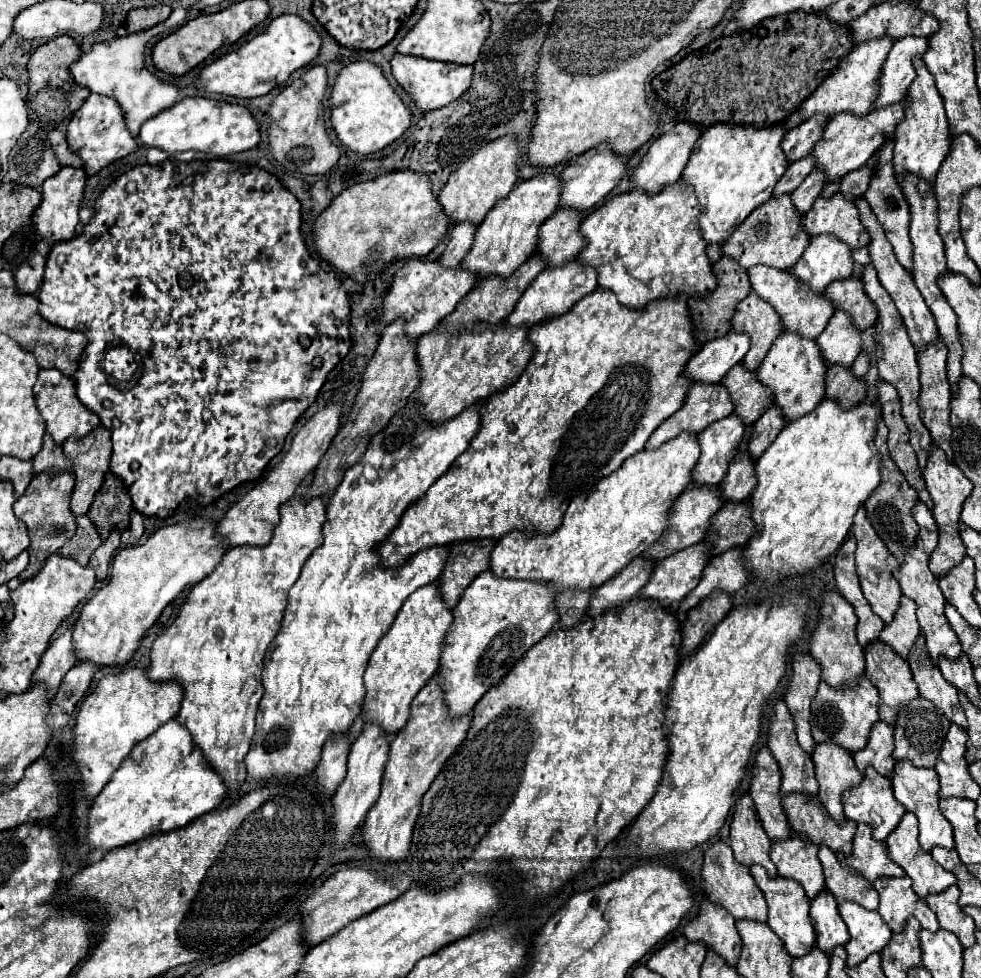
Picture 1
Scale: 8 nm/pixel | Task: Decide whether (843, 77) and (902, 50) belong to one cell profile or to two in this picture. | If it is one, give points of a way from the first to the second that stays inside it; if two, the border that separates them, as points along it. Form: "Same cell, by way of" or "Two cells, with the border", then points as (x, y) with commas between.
Two cells, with the border (872, 109), (875, 99), (878, 99), (880, 93), (882, 68), (895, 41)

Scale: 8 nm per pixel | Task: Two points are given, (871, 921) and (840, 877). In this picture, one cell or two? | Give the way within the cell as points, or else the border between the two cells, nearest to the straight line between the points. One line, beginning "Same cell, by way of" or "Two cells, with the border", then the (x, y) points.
Two cells, with the border (839, 905), (842, 904), (842, 902), (850, 901), (855, 902), (860, 906), (863, 906), (864, 908), (866, 908), (866, 910), (878, 911)

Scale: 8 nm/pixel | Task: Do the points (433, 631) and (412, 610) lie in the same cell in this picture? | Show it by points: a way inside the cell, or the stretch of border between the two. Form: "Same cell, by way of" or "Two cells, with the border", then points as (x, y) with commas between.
Same cell, by way of (421, 619)

